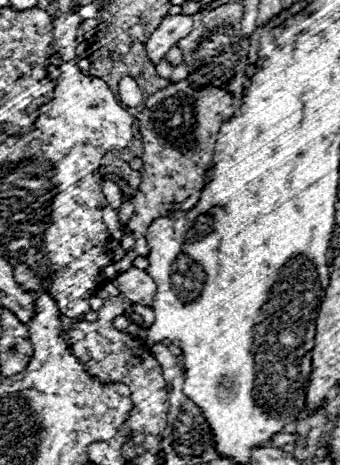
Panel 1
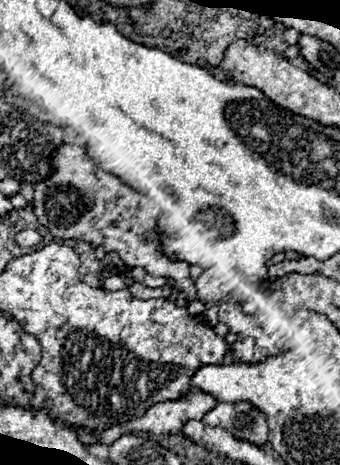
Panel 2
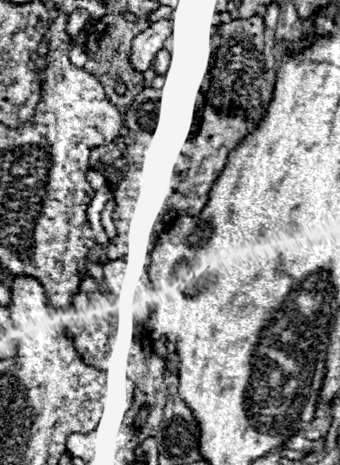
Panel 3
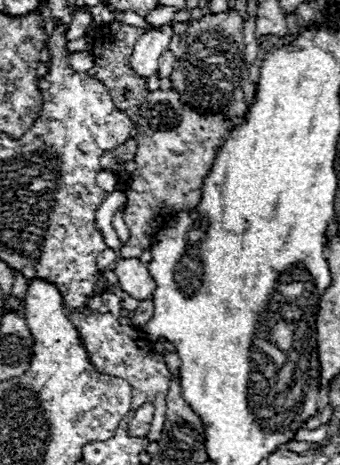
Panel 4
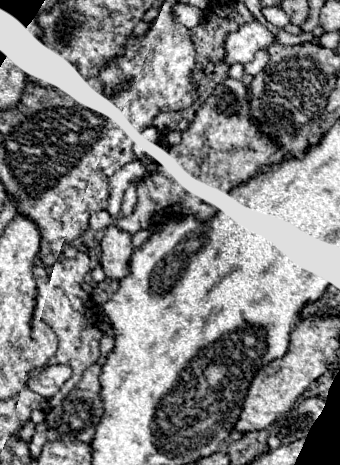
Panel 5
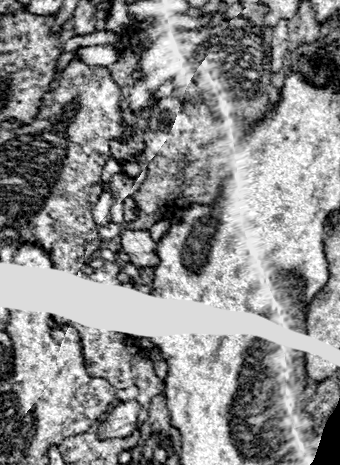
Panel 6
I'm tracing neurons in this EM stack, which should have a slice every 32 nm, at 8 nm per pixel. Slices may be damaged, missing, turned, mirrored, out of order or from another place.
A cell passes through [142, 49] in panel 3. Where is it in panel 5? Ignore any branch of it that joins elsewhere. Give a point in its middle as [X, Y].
[241, 47]

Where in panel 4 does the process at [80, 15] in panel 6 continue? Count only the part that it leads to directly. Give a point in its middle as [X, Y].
[57, 2]

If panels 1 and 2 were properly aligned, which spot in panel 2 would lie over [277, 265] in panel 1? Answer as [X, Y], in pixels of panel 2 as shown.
[227, 134]

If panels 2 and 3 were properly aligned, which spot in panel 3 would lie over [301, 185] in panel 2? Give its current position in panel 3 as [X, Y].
[251, 355]

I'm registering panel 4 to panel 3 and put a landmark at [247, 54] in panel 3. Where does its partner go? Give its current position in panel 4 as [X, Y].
[226, 45]

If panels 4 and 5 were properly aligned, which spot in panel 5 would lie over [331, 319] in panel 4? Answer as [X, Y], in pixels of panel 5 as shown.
[267, 385]

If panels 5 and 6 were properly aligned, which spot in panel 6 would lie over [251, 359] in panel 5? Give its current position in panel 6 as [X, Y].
[296, 300]

